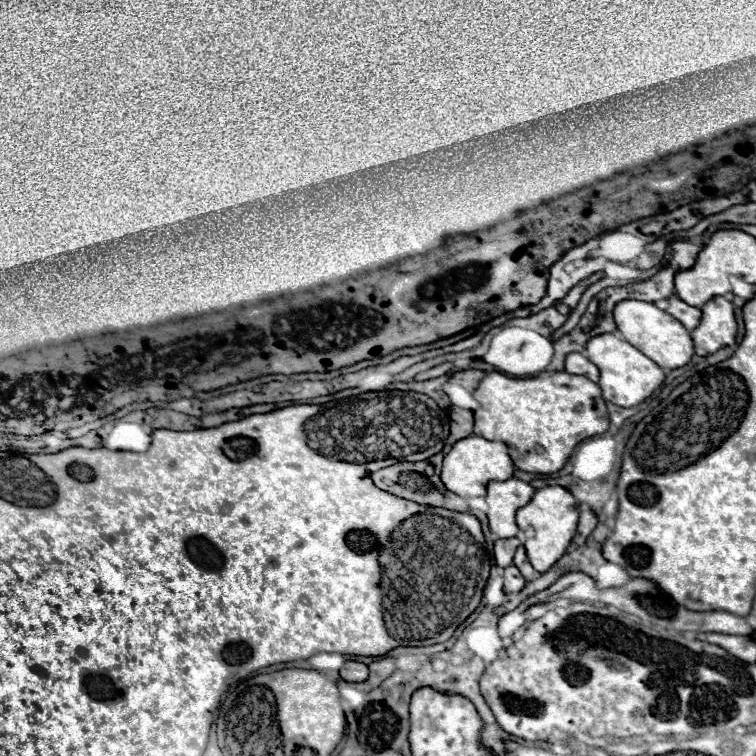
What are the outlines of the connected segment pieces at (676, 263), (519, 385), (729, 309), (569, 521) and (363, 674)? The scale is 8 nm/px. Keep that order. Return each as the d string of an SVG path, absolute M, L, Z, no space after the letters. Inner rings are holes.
M677 240L671 244L672 258L670 264L676 270L690 269L696 263L700 247L690 240Z
M492 371L480 381L476 389L476 401L480 403L480 407L474 411L476 433L490 441L504 441L510 449L510 457L514 465L522 471L536 475L552 475L560 471L566 465L568 457L572 455L572 449L580 441L594 435L602 435L610 425L608 409L606 409L606 401L602 399L600 385L590 381L588 377L572 375L566 371L542 371L533 377L510 377Z
M714 297L702 307L700 325L692 331L695 353L706 356L736 341L734 307L724 297Z
M560 485L542 487L534 493L532 501L516 513L518 527L526 533L526 551L532 567L540 573L548 571L568 549L578 525L578 503L572 493Z
M350 659L350 661L346 661L346 663L342 665L340 677L342 677L344 681L350 681L350 683L366 681L366 679L368 679L368 667L366 667L364 663L360 663L360 661Z

